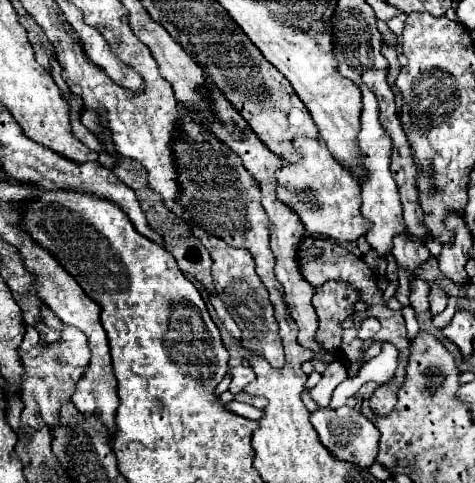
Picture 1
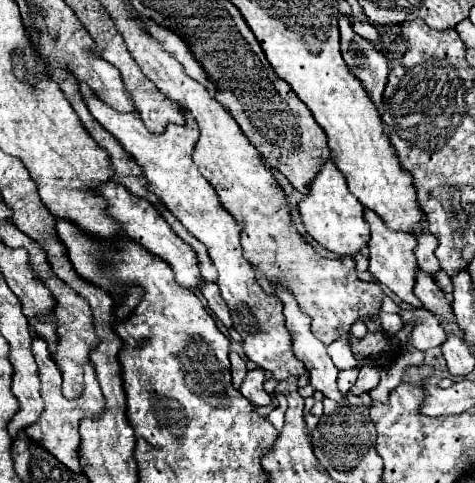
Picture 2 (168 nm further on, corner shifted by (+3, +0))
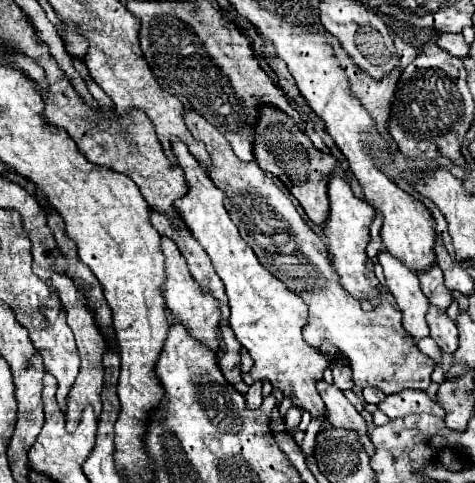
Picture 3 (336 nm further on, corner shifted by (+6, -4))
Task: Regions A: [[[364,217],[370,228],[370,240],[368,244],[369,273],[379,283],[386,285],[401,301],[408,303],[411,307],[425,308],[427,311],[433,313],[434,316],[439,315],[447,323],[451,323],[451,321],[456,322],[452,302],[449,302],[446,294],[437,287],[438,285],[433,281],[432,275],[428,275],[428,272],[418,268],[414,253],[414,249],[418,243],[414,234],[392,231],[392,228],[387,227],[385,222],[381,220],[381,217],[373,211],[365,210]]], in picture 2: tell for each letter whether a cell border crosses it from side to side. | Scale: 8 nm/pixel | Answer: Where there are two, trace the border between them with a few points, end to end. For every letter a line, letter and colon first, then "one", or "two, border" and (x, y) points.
A: two, border (418, 268), (413, 282), (413, 293), (420, 301), (422, 307)

